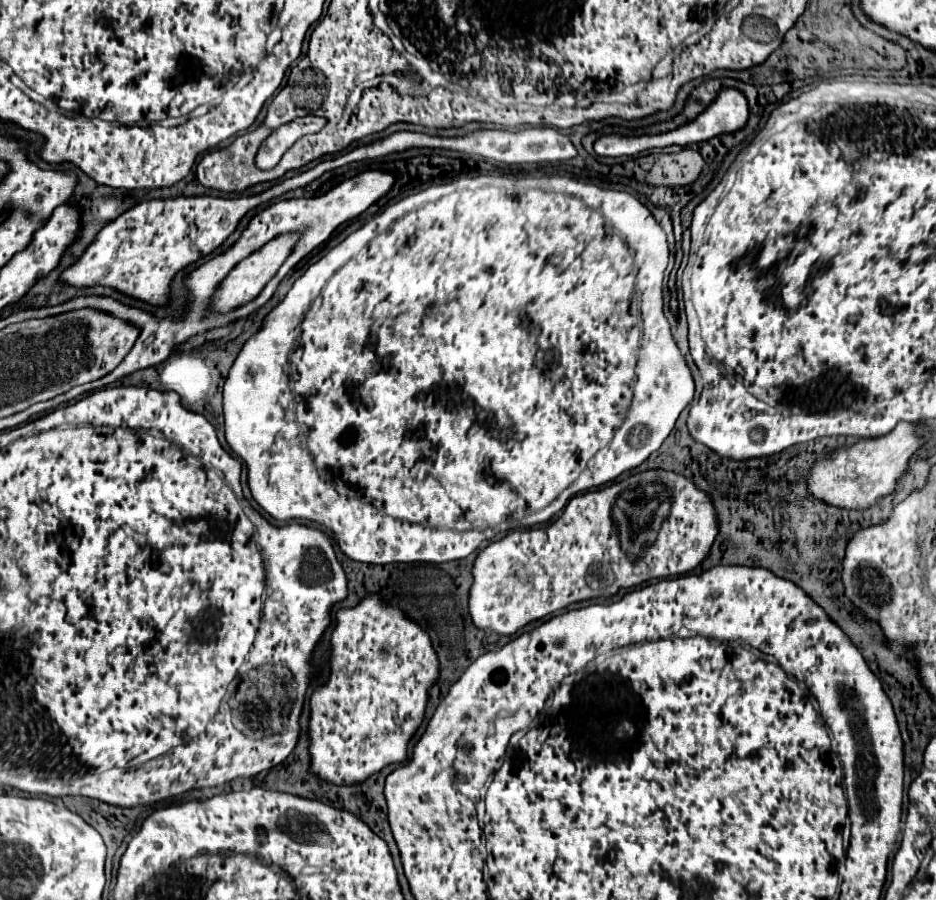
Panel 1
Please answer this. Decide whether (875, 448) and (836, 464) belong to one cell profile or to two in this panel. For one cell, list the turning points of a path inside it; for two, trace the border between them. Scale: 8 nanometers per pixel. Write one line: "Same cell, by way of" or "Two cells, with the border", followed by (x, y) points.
Same cell, by way of (843, 456)

